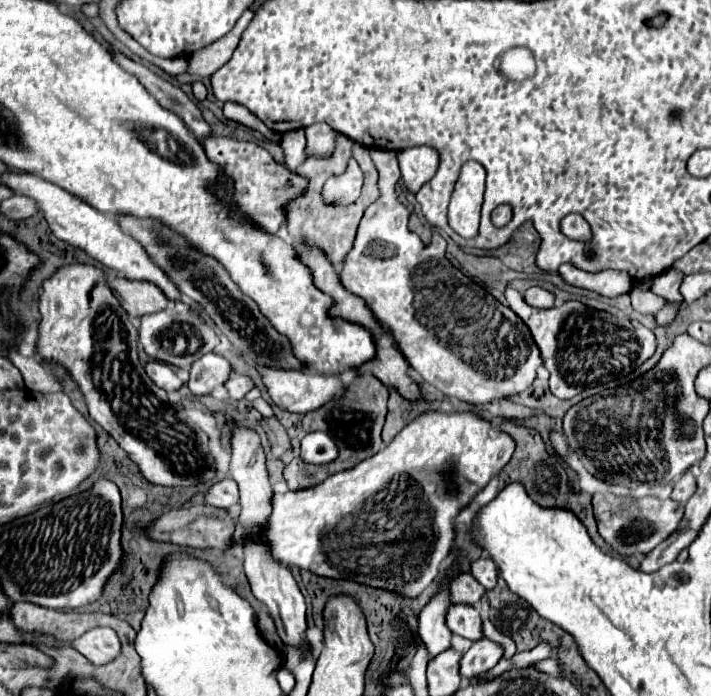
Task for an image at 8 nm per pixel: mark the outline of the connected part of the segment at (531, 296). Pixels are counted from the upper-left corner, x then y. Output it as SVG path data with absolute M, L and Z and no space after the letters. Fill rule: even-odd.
M531 287L531 289L527 289L527 291L523 293L523 297L525 297L527 305L531 305L531 307L547 309L547 307L553 307L553 305L555 305L553 295L551 295L549 291L541 289L541 287Z

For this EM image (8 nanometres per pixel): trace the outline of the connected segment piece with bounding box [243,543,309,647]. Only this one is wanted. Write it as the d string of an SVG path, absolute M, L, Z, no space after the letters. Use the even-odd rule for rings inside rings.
M245 543L245 573L247 579L251 583L253 595L267 607L267 611L273 615L275 625L277 625L277 633L283 639L283 643L289 645L297 645L297 647L307 647L309 641L305 637L305 599L297 587L297 581L291 573L291 567L287 567L285 563L275 563L275 559L271 559L271 555L267 555L267 547L263 547L263 543Z

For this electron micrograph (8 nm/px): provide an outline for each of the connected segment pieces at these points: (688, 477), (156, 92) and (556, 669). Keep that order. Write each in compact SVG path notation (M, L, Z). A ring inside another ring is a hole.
M687 471L673 487L673 493L671 493L671 499L679 501L679 503L687 503L687 499L695 493L695 477Z
M113 51L113 59L131 75L135 75L139 79L139 83L159 101L159 105L175 115L179 115L179 119L183 119L185 127L197 137L197 139L203 139L207 137L211 131L209 131L209 125L205 123L205 119L201 117L201 111L199 107L181 91L181 87L165 81L163 77L159 77L157 73L153 73L147 65L139 63L139 61L133 61L129 57L125 57L123 53L119 51Z
M548 658L533 664L533 668L537 669L538 671L547 673L548 675L557 677L561 671L560 665L561 663L558 659Z

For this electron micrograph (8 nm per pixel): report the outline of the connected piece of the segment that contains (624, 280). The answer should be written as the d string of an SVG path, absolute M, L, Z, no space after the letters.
M561 265L557 271L565 283L595 291L595 293L599 293L603 297L611 297L611 299L627 293L633 287L631 277L623 271L607 269L607 271L599 271L599 273L585 273L585 271L575 269L573 265Z

